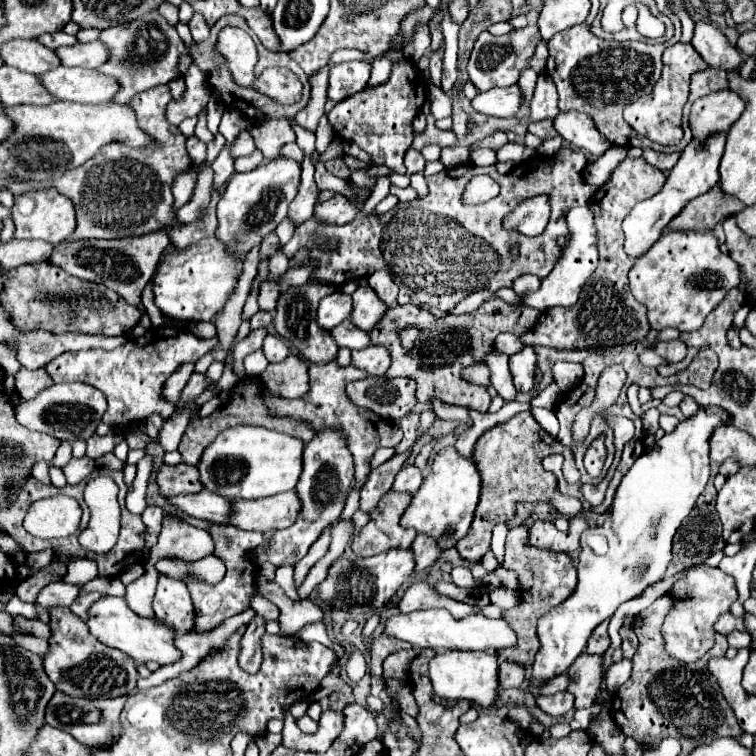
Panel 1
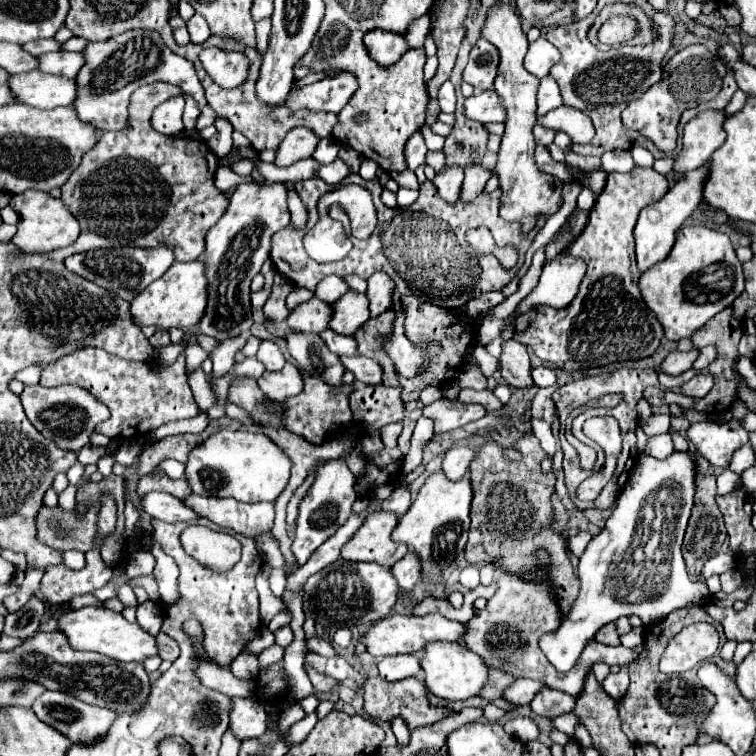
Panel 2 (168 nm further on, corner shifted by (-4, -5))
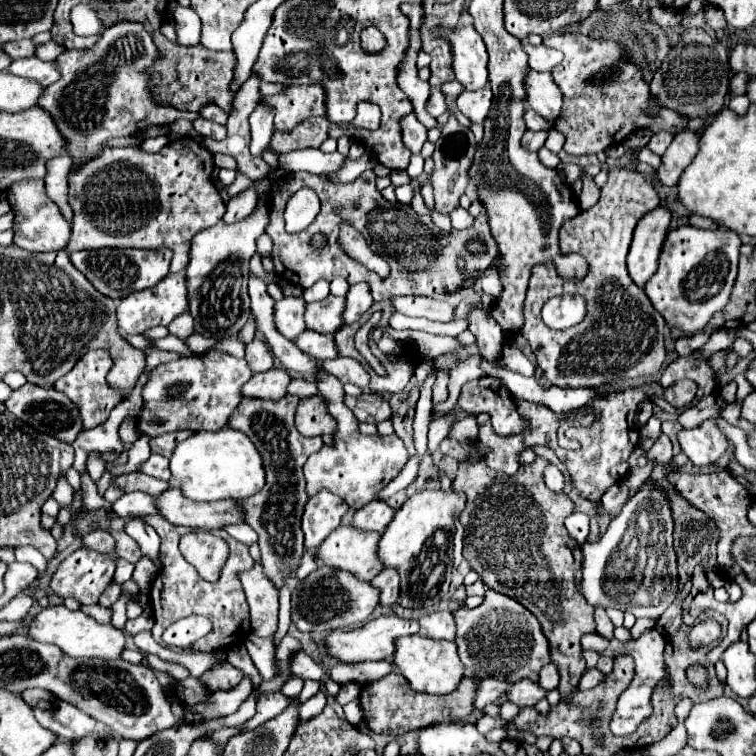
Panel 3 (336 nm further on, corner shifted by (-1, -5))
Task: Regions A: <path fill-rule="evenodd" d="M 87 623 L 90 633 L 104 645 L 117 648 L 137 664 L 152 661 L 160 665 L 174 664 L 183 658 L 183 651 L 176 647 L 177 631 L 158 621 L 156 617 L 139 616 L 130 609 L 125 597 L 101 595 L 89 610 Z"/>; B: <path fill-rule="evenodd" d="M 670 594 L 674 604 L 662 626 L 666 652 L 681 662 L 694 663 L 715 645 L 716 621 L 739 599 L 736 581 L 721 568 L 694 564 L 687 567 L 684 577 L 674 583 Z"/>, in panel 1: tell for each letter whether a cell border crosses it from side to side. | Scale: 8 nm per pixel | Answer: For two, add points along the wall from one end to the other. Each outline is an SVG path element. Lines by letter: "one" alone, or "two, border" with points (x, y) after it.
A: one
B: one

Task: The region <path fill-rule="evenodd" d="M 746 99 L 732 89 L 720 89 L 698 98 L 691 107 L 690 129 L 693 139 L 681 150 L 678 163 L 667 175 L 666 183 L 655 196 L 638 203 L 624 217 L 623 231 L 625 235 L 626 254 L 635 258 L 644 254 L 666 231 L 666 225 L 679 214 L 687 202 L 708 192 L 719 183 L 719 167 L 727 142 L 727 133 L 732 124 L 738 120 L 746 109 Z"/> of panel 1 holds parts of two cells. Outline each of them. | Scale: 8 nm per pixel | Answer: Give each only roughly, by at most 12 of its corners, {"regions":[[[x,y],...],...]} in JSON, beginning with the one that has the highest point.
{"regions":[[[732,89],[698,98],[691,107],[693,138],[728,133],[746,109]],[[727,133],[693,138],[655,196],[624,217],[644,254],[687,202],[719,183]]]}

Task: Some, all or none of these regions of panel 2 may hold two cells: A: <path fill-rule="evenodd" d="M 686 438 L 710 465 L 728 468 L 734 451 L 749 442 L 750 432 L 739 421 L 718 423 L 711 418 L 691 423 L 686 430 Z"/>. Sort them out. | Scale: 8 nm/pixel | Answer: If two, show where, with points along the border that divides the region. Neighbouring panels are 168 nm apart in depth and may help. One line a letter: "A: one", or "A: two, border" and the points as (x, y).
A: one

